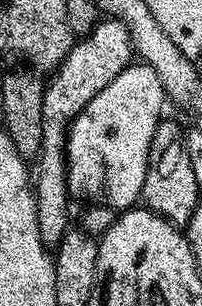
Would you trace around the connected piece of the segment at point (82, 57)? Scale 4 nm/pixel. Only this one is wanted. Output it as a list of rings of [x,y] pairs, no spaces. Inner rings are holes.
[[[114,17],[100,18],[90,33],[82,36],[69,49],[65,61],[46,80],[43,88],[43,116],[41,117],[41,149],[37,156],[39,168],[33,171],[33,190],[37,205],[37,225],[41,229],[41,241],[57,245],[69,229],[67,223],[67,134],[71,123],[117,77],[131,66],[133,48],[131,35],[125,24]]]

